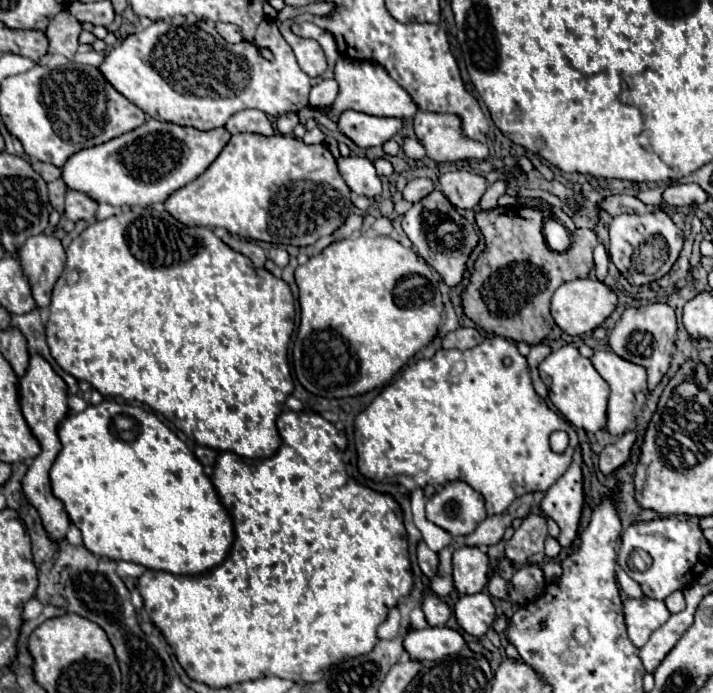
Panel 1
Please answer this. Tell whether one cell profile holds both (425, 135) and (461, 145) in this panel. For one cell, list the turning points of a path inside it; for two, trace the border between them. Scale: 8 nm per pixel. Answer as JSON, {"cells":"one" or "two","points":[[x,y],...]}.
{"cells":"one","points":[[439,136]]}

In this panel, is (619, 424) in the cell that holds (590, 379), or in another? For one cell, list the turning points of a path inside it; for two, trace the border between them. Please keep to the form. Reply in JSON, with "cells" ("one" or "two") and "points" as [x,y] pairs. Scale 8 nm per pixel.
{"cells":"two","points":[[591,358],[594,368],[608,383],[611,390],[608,400],[607,426],[605,428]]}

